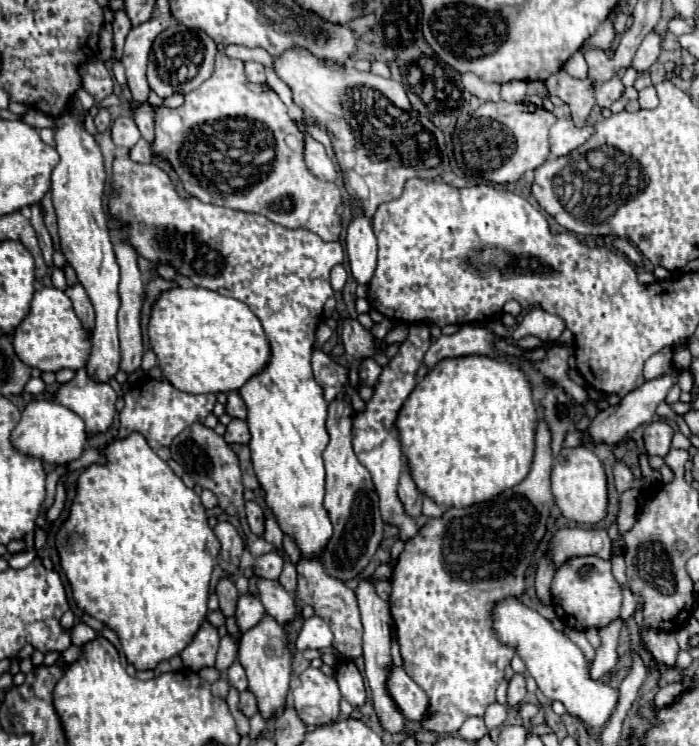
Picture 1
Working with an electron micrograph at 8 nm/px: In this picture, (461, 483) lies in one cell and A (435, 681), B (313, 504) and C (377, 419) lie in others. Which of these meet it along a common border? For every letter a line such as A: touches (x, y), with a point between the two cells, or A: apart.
A: touches (516, 484)
B: apart
C: touches (397, 428)

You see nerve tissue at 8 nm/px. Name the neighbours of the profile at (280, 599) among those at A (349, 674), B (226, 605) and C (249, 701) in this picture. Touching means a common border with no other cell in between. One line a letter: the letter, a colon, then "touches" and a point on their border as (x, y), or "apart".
A: apart
B: apart
C: apart

